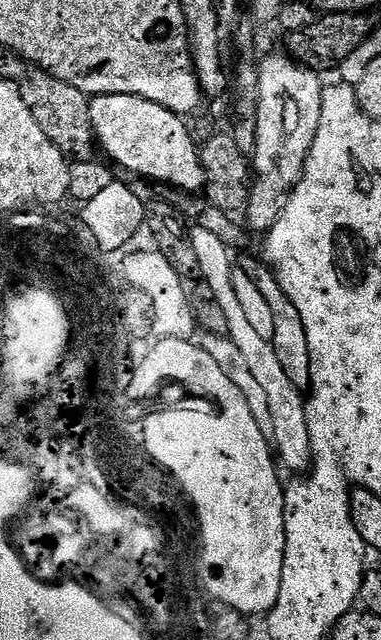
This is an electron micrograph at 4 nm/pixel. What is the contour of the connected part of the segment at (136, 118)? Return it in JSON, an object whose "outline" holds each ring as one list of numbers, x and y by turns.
{"outline":[[98,94,94,95,90,100,90,122,91,129,94,137,97,139,100,149,107,152,108,156,115,162,117,162,121,167,125,168,127,171,149,178,151,180,157,180,163,182,162,185,171,187,172,189,178,189,184,193,198,193,206,187,206,182,204,180,204,168,202,165,201,154,199,151,198,143,194,142,188,128,185,126,186,122,180,115,173,113,173,111,162,108,159,104,154,104,152,101,145,100,143,97,129,96,128,94]]}

